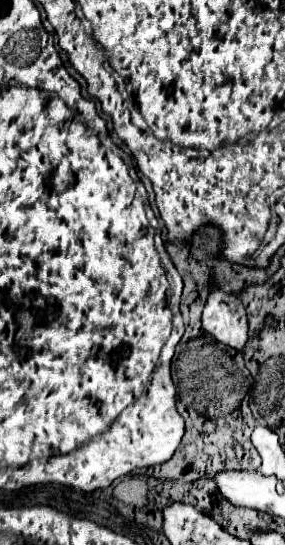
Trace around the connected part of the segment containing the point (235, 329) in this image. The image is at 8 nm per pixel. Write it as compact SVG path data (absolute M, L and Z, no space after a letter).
M212 290L202 314L202 328L218 342L244 350L248 342L248 316L240 298Z

